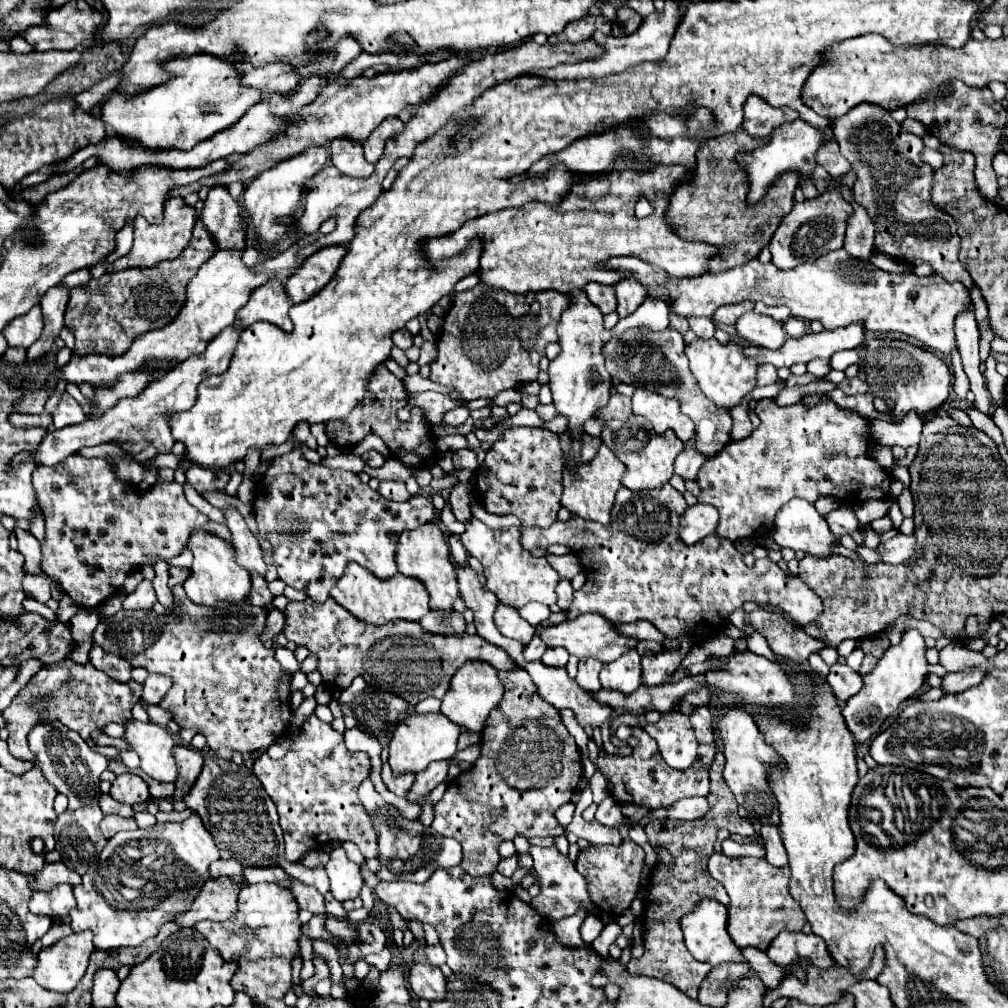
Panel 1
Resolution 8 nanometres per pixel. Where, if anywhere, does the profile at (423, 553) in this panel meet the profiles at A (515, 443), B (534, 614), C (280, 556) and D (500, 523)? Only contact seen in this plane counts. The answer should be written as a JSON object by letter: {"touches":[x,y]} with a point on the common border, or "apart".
{"A":"apart","B":"apart","C":{"touches":[397,542]},"D":"apart"}

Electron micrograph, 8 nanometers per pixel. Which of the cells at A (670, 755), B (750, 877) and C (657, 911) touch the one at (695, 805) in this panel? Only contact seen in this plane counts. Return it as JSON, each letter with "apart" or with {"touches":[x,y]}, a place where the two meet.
{"A":"apart","B":"apart","C":{"touches":[693,819]}}

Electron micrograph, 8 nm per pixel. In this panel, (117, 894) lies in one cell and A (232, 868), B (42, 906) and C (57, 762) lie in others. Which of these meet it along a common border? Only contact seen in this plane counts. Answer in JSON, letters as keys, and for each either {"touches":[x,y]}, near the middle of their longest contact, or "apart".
{"A":{"touches":[209,868]},"B":{"touches":[75,901]},"C":{"touches":[98,858]}}

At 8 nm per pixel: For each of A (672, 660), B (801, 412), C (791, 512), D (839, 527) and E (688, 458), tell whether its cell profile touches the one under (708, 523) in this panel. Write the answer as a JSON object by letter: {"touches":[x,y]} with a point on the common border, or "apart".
{"A":{"touches":[679,530]},"B":{"touches":[715,509]},"C":"apart","D":"apart","E":"apart"}

